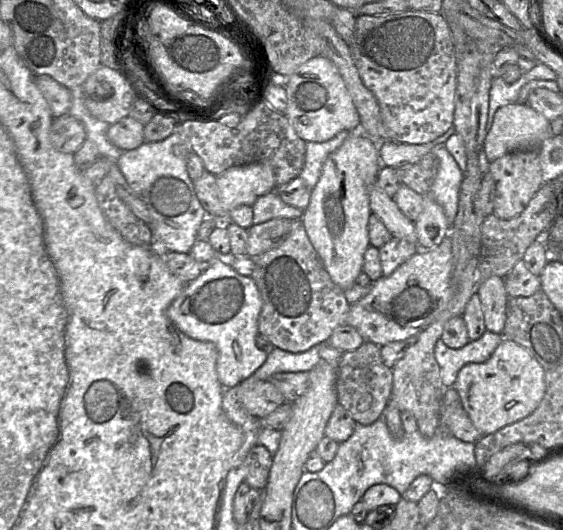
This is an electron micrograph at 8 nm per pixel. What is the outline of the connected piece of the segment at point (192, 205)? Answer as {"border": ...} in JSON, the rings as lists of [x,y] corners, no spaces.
{"border":[[[174,130],[161,141],[144,141],[135,149],[123,151],[117,161],[129,187],[148,209],[150,223],[146,224],[154,236],[154,246],[162,251],[189,253],[206,216],[187,172],[187,157],[191,151],[184,135]]]}

